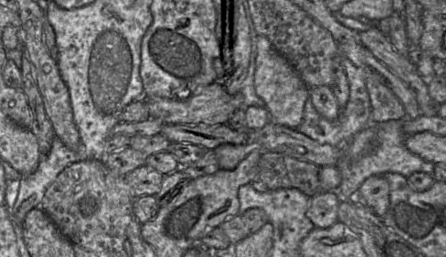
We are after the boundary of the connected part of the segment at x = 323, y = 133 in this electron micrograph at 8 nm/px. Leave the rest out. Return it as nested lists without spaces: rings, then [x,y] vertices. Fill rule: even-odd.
[[[341,55],[340,62],[346,71],[350,85],[350,97],[345,108],[340,111],[336,120],[330,121],[317,112],[309,96],[304,106],[303,121],[296,129],[321,144],[329,144],[336,147],[342,147],[344,142],[347,142],[356,133],[371,124],[371,101],[365,82],[366,74],[361,68],[355,66],[349,59]]]

